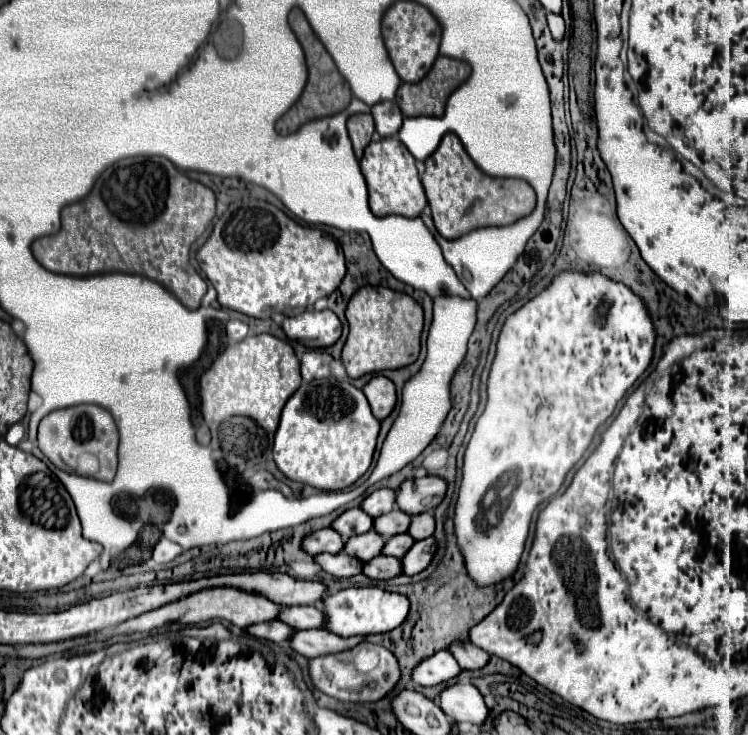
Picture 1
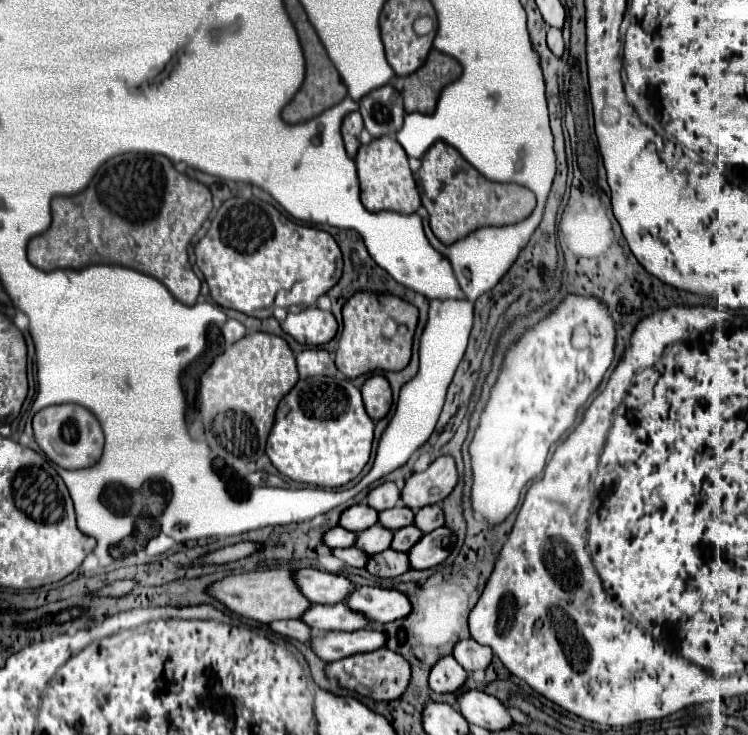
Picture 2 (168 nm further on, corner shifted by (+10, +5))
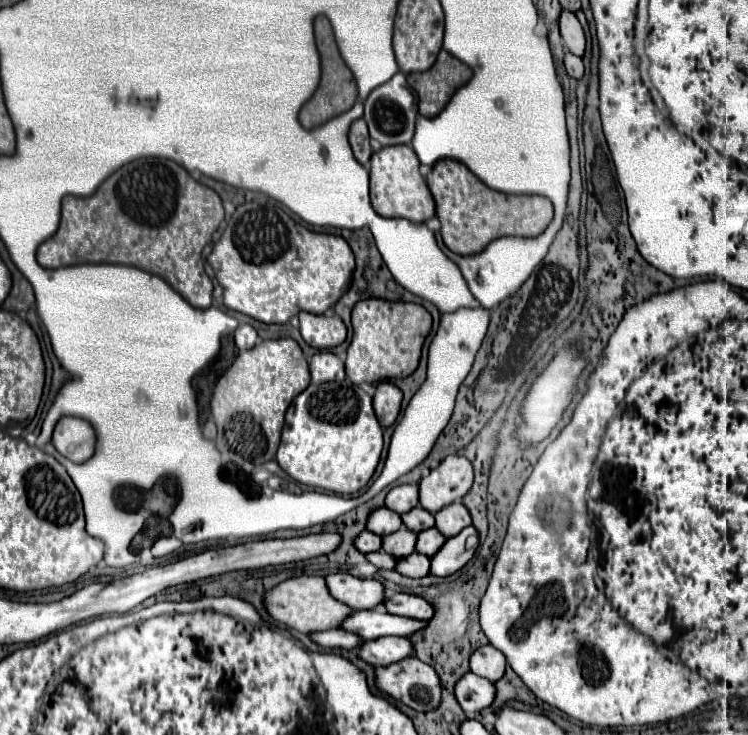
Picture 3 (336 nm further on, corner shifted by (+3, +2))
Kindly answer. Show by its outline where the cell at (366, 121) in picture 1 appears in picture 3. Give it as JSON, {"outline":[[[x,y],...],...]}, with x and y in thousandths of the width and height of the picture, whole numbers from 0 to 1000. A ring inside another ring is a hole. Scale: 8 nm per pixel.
{"outline":[[[477,162],[469,167],[467,176],[467,197],[472,203],[475,216],[491,227],[493,214],[496,214],[496,200],[493,200],[493,181],[491,181],[491,167],[488,162]]]}

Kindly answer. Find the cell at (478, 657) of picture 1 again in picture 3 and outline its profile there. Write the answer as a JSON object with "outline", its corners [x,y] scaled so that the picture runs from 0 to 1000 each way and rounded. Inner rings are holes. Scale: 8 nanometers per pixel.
{"outline":[[[646,878],[630,891],[627,905],[630,905],[630,913],[635,918],[648,921],[654,927],[667,927],[675,916],[678,902],[675,902],[675,894],[670,886],[664,886],[656,878]]]}

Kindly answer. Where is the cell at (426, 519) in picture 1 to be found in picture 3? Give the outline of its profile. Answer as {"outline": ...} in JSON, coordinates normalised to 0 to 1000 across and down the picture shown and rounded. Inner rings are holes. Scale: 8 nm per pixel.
{"outline":[[[616,682],[603,684],[603,687],[598,687],[582,698],[582,717],[595,731],[611,728],[624,714],[630,714],[630,703],[627,703],[627,695],[622,693],[622,687]]]}

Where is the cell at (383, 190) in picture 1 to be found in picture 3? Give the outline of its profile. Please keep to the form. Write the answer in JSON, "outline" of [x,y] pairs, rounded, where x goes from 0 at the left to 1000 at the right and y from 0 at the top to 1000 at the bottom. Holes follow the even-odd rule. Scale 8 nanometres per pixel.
{"outline":[[[547,197],[512,200],[496,211],[496,279],[512,295],[539,295],[566,303],[582,293],[582,276],[568,244],[560,235],[560,216]]]}

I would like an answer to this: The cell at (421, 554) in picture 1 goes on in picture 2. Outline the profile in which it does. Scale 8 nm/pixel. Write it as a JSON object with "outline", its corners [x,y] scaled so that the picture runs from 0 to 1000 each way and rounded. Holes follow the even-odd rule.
{"outline":[[[599,716],[567,727],[567,732],[545,751],[551,773],[572,776],[591,767],[602,756],[607,740],[610,740],[610,729]]]}

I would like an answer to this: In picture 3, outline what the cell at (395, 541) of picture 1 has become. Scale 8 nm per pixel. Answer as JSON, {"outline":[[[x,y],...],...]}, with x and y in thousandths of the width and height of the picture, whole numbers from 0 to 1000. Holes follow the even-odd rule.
{"outline":[[[568,720],[568,722],[557,725],[555,750],[576,758],[576,755],[582,755],[582,750],[587,750],[587,744],[590,744],[592,739],[595,739],[595,731],[592,731],[584,720]]]}

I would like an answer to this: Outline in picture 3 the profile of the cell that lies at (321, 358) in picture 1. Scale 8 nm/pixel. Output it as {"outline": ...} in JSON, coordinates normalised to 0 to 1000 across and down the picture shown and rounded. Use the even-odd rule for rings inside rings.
{"outline":[[[440,478],[421,480],[413,491],[416,505],[416,521],[434,521],[434,518],[459,518],[461,516],[461,499],[451,488],[451,483]]]}

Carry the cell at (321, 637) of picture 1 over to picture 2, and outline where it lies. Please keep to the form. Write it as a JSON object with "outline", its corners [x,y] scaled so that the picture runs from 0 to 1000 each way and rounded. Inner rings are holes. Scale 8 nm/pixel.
{"outline":[[[476,857],[476,860],[439,860],[436,865],[420,865],[420,887],[436,898],[449,901],[471,890],[489,890],[516,876],[516,865],[505,857]]]}

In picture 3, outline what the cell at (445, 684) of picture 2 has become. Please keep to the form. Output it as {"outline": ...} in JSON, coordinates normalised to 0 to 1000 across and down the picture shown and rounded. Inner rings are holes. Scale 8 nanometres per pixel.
{"outline":[[[624,913],[611,929],[608,929],[608,948],[619,967],[643,967],[646,962],[654,962],[662,948],[662,932],[656,927],[648,927],[646,921],[638,921],[635,916]]]}

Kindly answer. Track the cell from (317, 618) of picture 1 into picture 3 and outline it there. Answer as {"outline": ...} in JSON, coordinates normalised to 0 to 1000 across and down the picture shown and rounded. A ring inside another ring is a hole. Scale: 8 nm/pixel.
{"outline":[[[507,823],[507,826],[499,826],[499,829],[472,831],[469,837],[464,837],[464,839],[456,845],[456,856],[467,859],[467,861],[475,861],[475,864],[480,864],[483,869],[504,869],[504,867],[515,867],[515,864],[544,867],[544,861],[555,861],[555,856],[566,856],[566,850],[571,850],[571,848],[563,848],[563,845],[555,845],[555,842],[544,842],[544,839],[523,837],[523,834],[517,834],[509,823]]]}

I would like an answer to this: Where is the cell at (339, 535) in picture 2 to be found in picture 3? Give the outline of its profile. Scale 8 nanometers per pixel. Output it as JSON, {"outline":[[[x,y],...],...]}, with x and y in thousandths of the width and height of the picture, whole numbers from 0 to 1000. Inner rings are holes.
{"outline":[[[485,722],[475,731],[475,747],[480,747],[483,752],[496,752],[496,750],[507,750],[509,741],[509,731],[493,722]]]}

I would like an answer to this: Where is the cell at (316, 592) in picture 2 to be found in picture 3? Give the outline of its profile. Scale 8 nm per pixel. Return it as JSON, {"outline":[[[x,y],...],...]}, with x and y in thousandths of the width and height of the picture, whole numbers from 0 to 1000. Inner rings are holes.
{"outline":[[[467,780],[437,782],[437,801],[453,820],[477,829],[499,829],[512,820],[512,796],[501,788],[480,788]]]}

